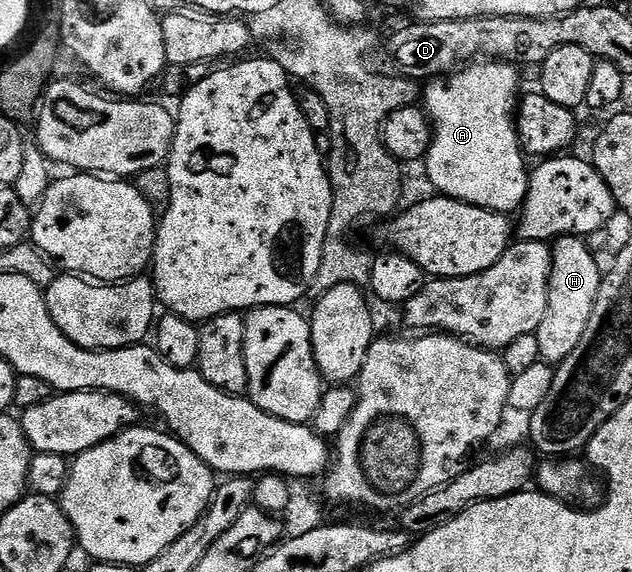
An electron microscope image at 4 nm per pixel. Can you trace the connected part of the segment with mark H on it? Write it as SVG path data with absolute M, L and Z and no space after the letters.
M558 237L551 245L553 266L549 272L549 310L536 331L541 361L549 367L560 365L575 347L579 347L579 339L583 339L583 331L587 331L587 323L591 323L591 311L595 311L603 269L597 266L592 251L585 245L588 244L579 237Z

